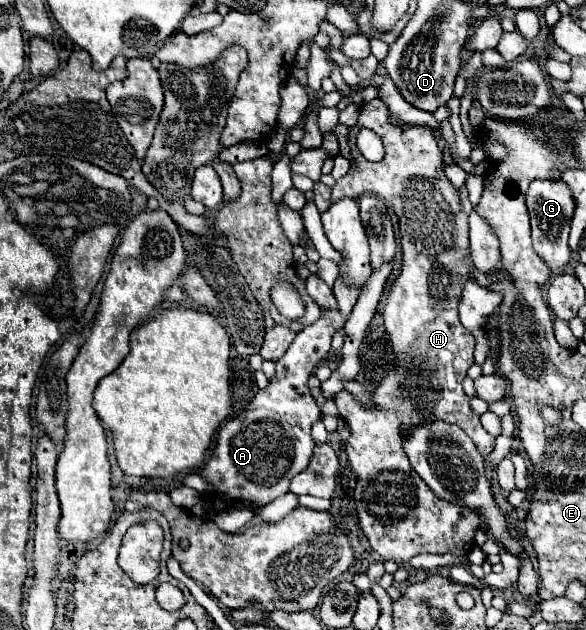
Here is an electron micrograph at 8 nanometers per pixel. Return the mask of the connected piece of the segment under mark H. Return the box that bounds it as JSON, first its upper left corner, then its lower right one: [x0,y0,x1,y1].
[332,98,496,565]

